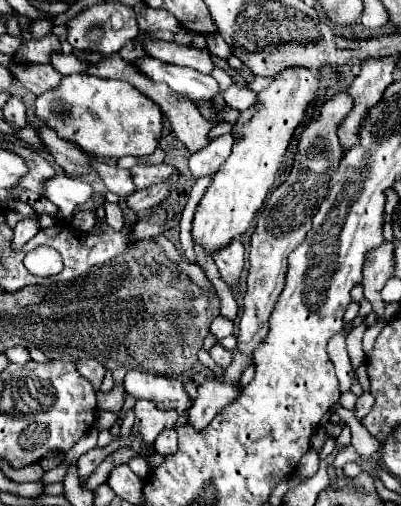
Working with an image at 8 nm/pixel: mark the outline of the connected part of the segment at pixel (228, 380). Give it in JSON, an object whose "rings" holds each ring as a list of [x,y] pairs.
{"rings":[[[235,349],[233,351],[233,363],[223,371],[223,377],[217,381],[207,379],[197,389],[199,395],[189,409],[189,423],[197,431],[203,431],[205,425],[209,425],[211,419],[217,415],[217,411],[221,411],[223,407],[233,403],[233,399],[239,397],[241,375],[249,365],[253,365],[253,357]]]}

